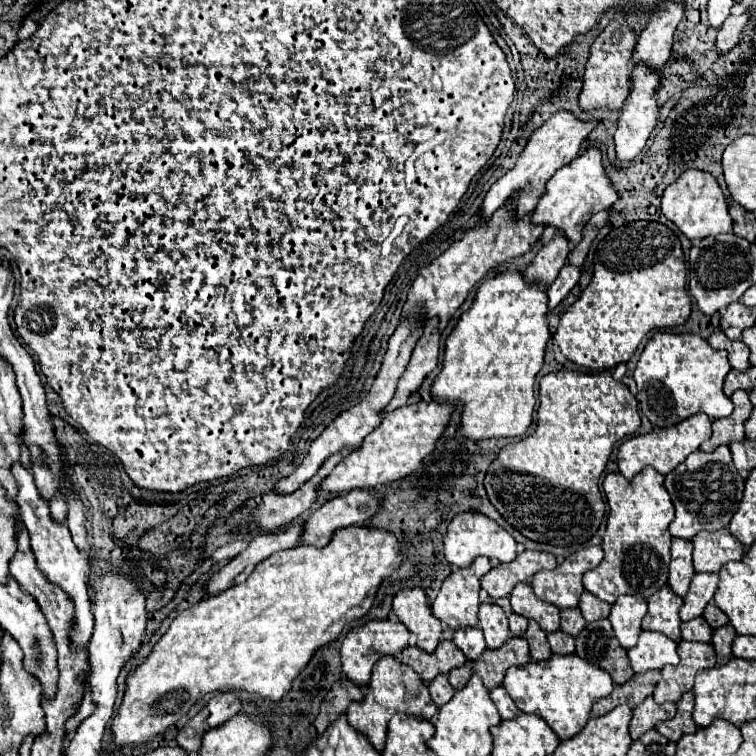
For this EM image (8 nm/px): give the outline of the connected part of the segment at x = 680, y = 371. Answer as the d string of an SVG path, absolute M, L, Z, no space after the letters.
M657 332L645 346L633 378L637 382L637 400L653 426L667 428L691 414L705 412L711 420L733 412L731 400L723 394L723 380L731 370L727 352L715 350L697 334Z

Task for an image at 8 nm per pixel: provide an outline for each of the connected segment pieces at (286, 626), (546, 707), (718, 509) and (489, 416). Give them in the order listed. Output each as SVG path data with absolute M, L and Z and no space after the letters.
M353 490L327 500L307 518L303 526L299 544L309 546L297 546L269 556L267 560L259 562L245 582L235 584L217 596L203 598L183 610L153 646L149 656L127 676L125 696L111 724L113 744L139 746L153 740L181 720L189 708L209 692L241 690L261 698L281 700L289 692L293 678L305 668L305 662L309 662L311 654L317 648L333 642L347 622L365 616L381 580L399 568L401 552L393 534L379 528L355 526L369 520L377 508L379 500L365 490Z
M553 654L549 660L531 660L525 666L509 668L503 686L521 712L541 716L551 726L551 730L561 740L565 740L585 726L591 716L591 706L599 698L611 694L613 680L605 670L585 662L577 654Z
M719 446L713 452L695 450L677 470L665 474L665 488L675 504L675 520L669 530L675 538L693 538L701 530L727 528L733 512L743 498L745 480L733 466L727 446Z
M503 272L495 278L485 280L479 286L473 306L467 312L463 312L457 326L449 334L445 344L447 358L443 362L441 372L433 380L431 396L447 402L459 402L463 406L459 426L463 438L487 440L487 438L521 436L531 426L535 406L535 388L533 388L535 376L543 366L545 344L549 340L545 306L547 298L543 288L527 284L521 272Z

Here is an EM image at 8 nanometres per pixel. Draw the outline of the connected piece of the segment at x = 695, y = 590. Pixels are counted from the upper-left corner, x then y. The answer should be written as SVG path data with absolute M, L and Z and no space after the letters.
M697 572L691 580L691 588L687 596L683 598L683 606L679 610L679 616L683 620L691 620L703 614L705 606L713 600L713 594L717 590L717 574L713 572Z

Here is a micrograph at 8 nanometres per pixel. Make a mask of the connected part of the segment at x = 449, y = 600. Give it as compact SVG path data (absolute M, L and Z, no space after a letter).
M479 556L467 568L451 572L435 602L431 604L433 616L445 622L449 628L457 630L461 626L477 626L477 608L479 608L479 580L491 570L489 558Z

